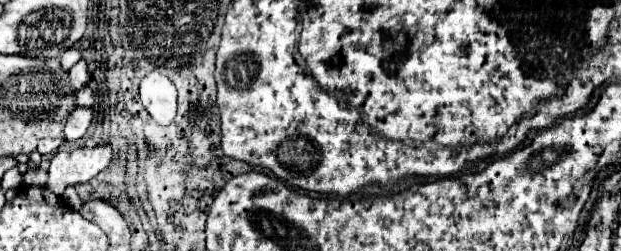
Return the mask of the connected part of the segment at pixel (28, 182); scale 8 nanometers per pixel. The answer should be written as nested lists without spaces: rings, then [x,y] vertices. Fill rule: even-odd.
[[[40,168],[28,170],[23,174],[21,187],[45,187],[48,180],[48,172]]]

